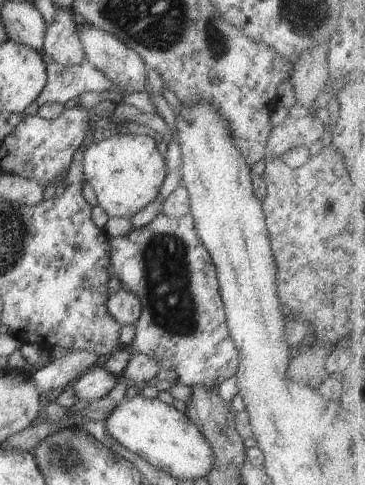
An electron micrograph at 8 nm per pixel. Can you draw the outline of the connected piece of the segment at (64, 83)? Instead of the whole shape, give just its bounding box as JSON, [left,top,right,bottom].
[34,60,119,107]

